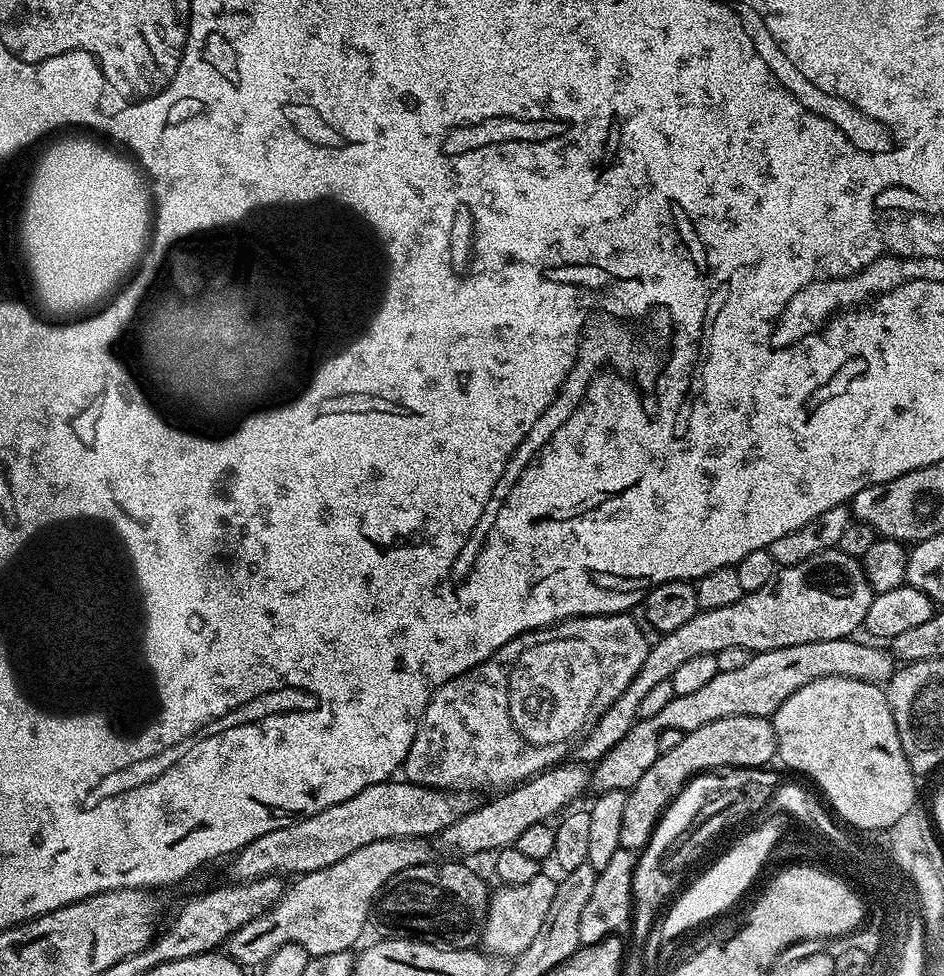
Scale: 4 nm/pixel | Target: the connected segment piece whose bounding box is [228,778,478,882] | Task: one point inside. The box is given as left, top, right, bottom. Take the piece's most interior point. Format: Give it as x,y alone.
393,808

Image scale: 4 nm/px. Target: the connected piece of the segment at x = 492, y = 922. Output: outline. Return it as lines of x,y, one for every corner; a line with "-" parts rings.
547,874
535,876
524,886
497,887
491,893
488,916
484,919
482,933
483,951
497,957
515,958
523,954
526,946
538,938
538,930
542,930
542,922
546,922
546,914
550,914
550,905
554,903
557,881
551,880

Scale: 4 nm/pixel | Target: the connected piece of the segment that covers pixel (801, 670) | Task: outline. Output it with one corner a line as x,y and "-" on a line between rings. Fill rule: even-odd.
856,638
842,640
819,640
818,642
802,642
798,646
782,646
774,650
757,652
749,655
746,666
738,670
726,670
714,674
710,682
706,682
699,690
677,696
674,701
676,720
671,720
668,712
658,714
654,718
637,719
632,729
600,760
597,760
590,772
590,784
597,793
628,792
654,766
658,755
656,747
658,738
667,728
674,727
684,733
698,730
698,726
706,726
706,722
718,722
718,718
731,716
763,716
771,718
802,686
814,682
818,678
841,676
865,680
871,684
883,685
892,677
894,657
891,651
884,652
875,643
859,644

